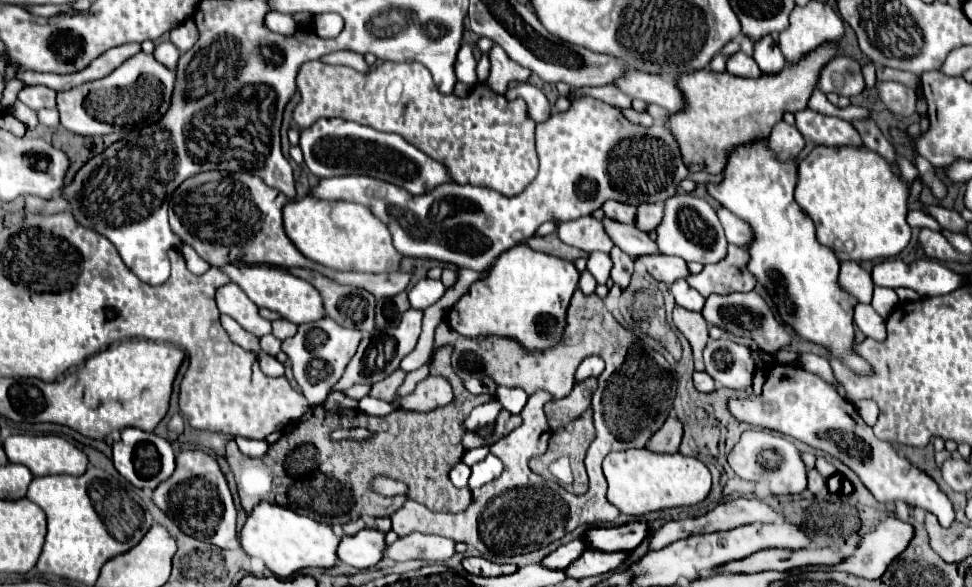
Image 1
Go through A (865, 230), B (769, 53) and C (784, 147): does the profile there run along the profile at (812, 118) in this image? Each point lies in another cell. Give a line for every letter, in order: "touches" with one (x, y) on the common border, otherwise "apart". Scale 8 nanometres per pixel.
A: touches (840, 145)
B: apart
C: touches (800, 133)

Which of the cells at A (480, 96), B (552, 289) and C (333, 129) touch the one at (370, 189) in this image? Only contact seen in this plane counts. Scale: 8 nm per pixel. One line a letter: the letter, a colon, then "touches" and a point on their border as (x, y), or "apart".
A: touches (525, 188)
B: touches (501, 253)
C: touches (388, 182)

